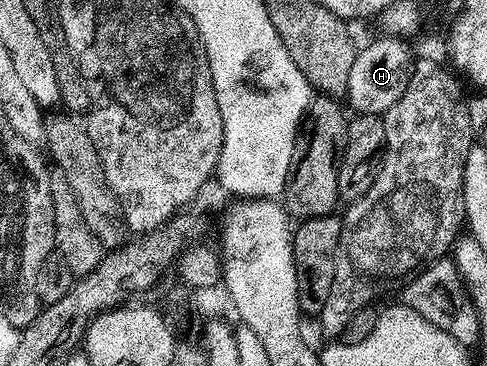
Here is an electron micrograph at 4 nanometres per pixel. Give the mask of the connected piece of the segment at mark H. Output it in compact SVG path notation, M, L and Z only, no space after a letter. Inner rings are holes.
M384 34L380 40L374 40L367 48L357 49L352 70L346 75L345 99L363 116L382 116L404 94L410 81L412 55L405 39L393 34Z

